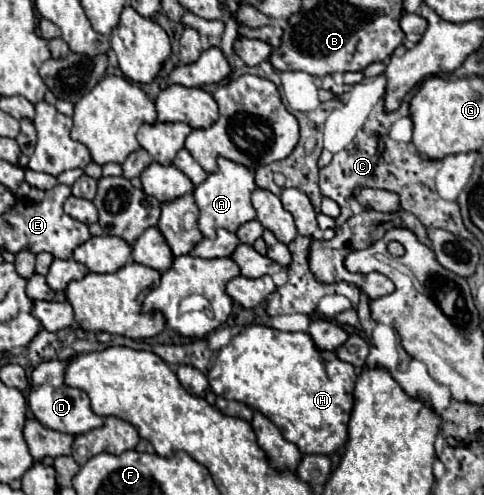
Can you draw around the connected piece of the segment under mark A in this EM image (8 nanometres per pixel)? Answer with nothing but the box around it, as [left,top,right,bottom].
[193,157,257,237]

